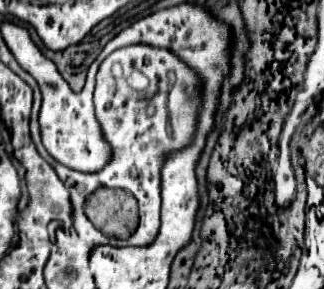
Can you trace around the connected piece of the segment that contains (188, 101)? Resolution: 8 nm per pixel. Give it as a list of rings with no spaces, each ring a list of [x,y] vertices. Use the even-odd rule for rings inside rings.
[[[135,44],[115,50],[101,63],[96,75],[93,95],[95,114],[105,130],[105,138],[113,148],[113,158],[109,164],[95,174],[83,174],[73,170],[73,186],[85,188],[123,188],[135,194],[139,202],[141,222],[135,234],[127,240],[131,246],[149,246],[159,232],[159,206],[161,206],[161,168],[171,152],[191,146],[197,130],[197,120],[201,112],[203,80],[167,48]],[[177,70],[177,86],[187,86],[183,100],[169,100],[169,80],[167,72]],[[145,102],[155,104],[155,114],[145,116]]]

